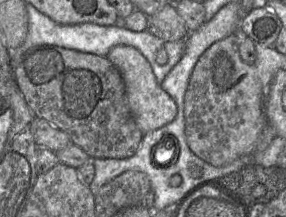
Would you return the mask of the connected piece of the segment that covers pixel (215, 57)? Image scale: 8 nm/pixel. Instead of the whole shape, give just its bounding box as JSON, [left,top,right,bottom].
[184,32,263,167]

